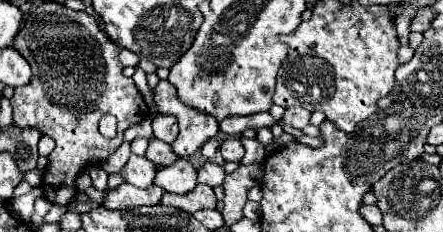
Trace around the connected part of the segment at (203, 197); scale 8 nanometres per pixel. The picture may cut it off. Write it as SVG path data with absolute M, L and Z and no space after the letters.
M198 184L192 192L188 194L164 194L160 204L164 206L176 206L188 214L194 214L198 210L206 210L206 208L216 208L216 196L214 190L210 186Z

